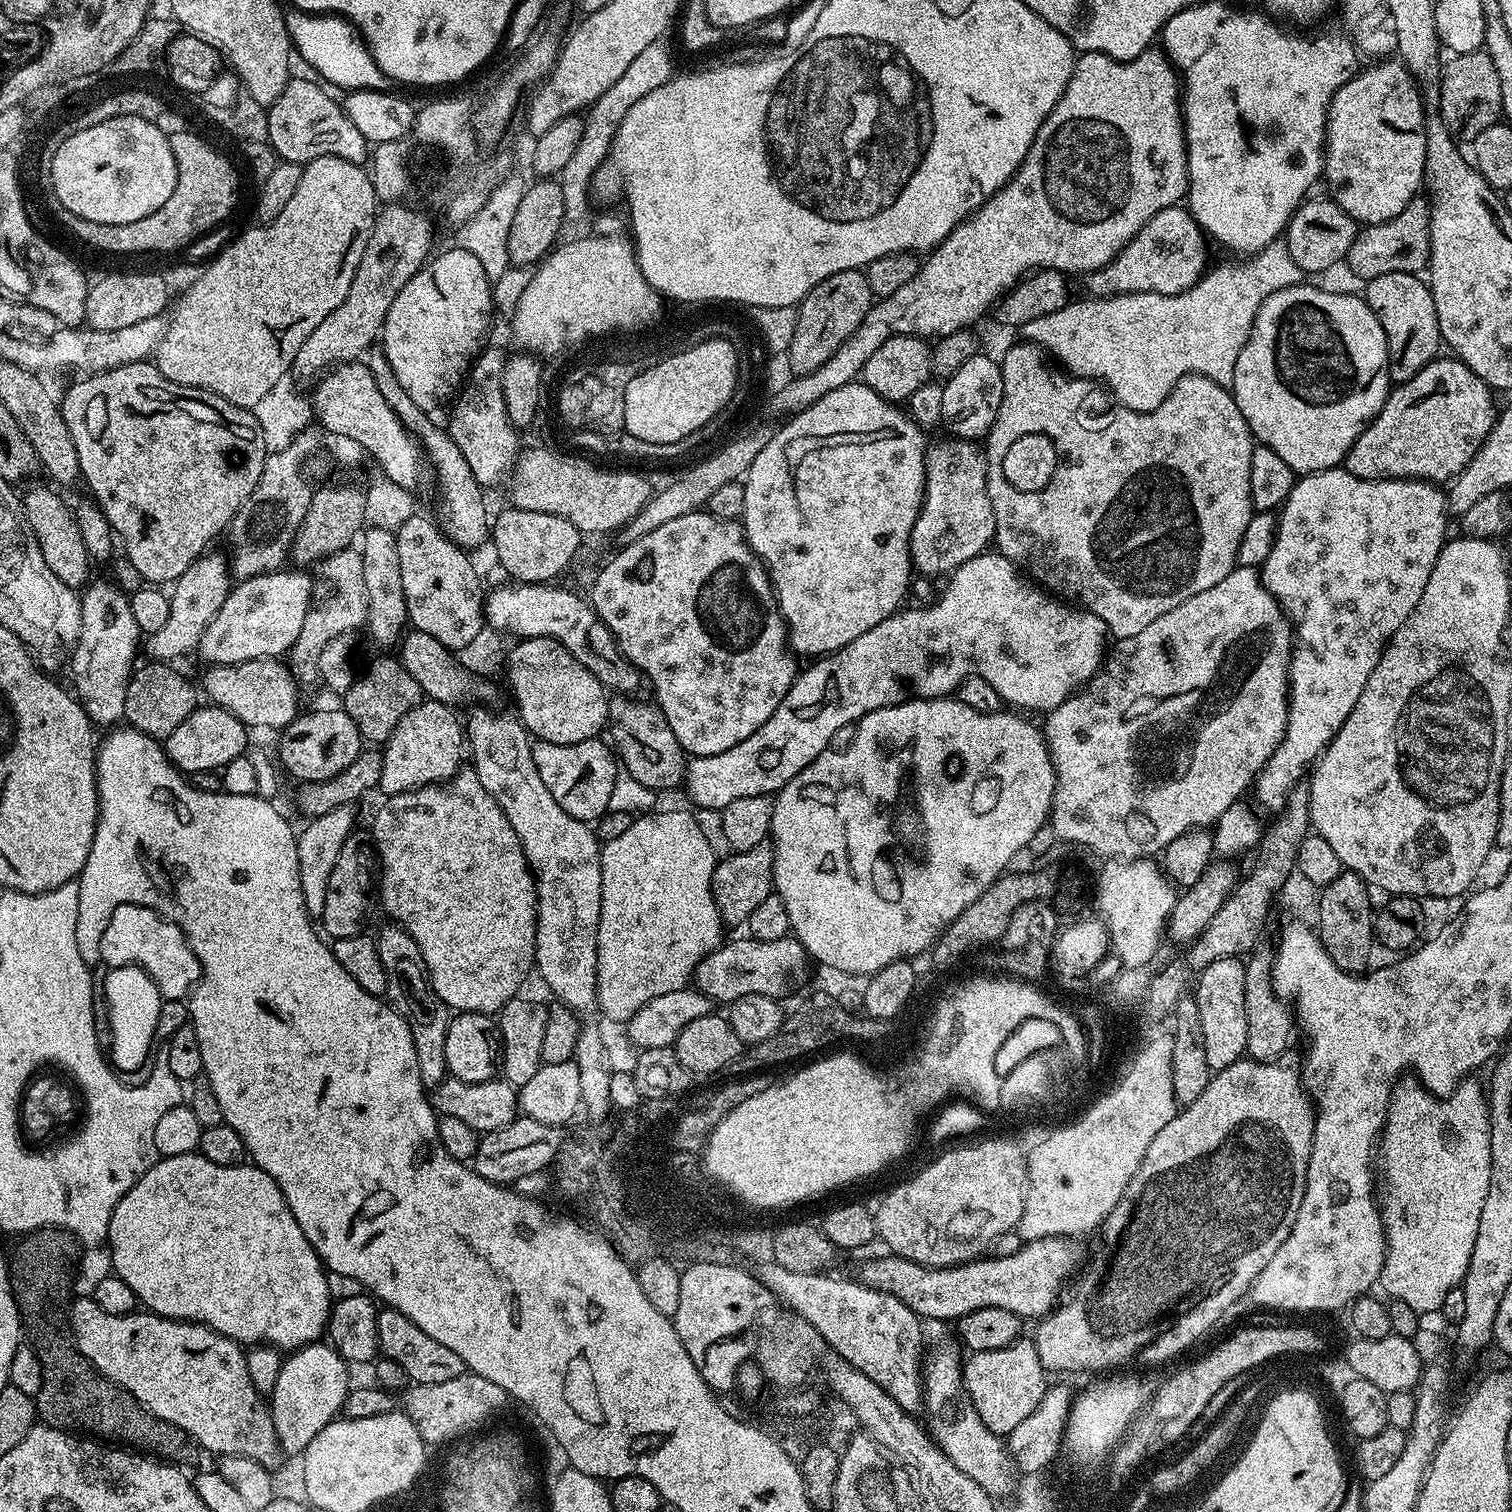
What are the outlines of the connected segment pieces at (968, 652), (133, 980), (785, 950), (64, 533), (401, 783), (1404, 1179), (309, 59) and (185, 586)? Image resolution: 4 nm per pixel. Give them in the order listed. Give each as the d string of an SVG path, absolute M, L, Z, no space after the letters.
M989 550L983 552L981 556L970 558L970 562L958 566L955 572L947 577L946 583L948 583L948 589L945 590L944 597L941 600L934 601L929 608L905 607L903 610L897 610L890 618L878 622L878 626L874 626L874 630L866 630L866 634L854 638L854 642L850 642L836 652L821 656L815 662L809 663L812 665L805 672L803 669L797 675L795 682L792 683L790 690L786 694L786 698L782 698L782 702L778 702L778 710L774 710L774 714L770 714L770 718L766 718L766 722L762 722L762 726L758 726L758 730L754 730L754 734L750 734L750 738L738 742L738 746L730 746L730 750L722 750L722 754L710 754L709 756L697 756L689 759L686 764L683 782L683 787L688 788L689 798L700 808L722 810L726 806L730 806L730 802L734 802L738 798L772 796L777 792L781 792L786 786L786 782L790 782L790 778L802 774L802 770L806 770L806 766L810 766L810 762L814 762L814 758L818 758L823 752L829 751L833 747L832 739L847 724L853 723L852 725L855 725L864 717L870 715L871 712L877 712L883 708L892 708L896 704L903 704L905 700L913 698L917 700L938 700L951 697L959 689L963 680L968 680L972 676L990 682L990 686L994 686L994 690L1000 695L1000 699L1005 705L1016 710L1033 708L1036 712L1047 714L1062 702L1066 702L1066 698L1070 698L1074 693L1079 692L1087 684L1090 677L1097 672L1101 664L1104 663L1106 645L1110 640L1106 622L1102 622L1102 618L1098 618L1098 614L1085 612L1083 608L1073 606L1071 603L1049 594L1043 587L1037 586L1031 579L1025 578L1021 569L1017 568L1015 564L1011 564L1005 556L1001 556L999 551Z
M138 965L108 968L105 973L104 1000L108 1003L108 1032L112 1035L110 1064L120 1074L136 1072L144 1063L147 1065L153 1055L152 1044L156 1040L158 1010L162 1003L158 986Z
M789 934L774 942L762 942L751 938L721 943L696 968L694 987L714 1002L728 1006L746 994L762 994L783 998L795 984L808 976L810 957L795 936Z
M32 488L28 493L23 493L22 507L30 530L42 550L46 566L50 566L50 570L58 574L58 578L62 578L66 586L77 590L83 589L89 583L88 575L92 572L94 561L88 555L86 542L82 542L82 534L78 530L73 509L68 509L63 498L48 488Z
M421 699L420 704L402 718L390 734L390 738L382 746L384 757L382 758L382 774L380 775L379 791L384 791L385 797L397 796L403 792L409 792L415 788L424 788L427 784L447 784L462 767L462 761L466 756L466 728L456 717L457 709L450 704L443 704L437 700Z
M1401 1078L1392 1089L1392 1100L1388 1104L1388 1116L1384 1120L1384 1131L1378 1141L1378 1176L1384 1179L1384 1200L1379 1205L1380 1216L1384 1220L1384 1237L1388 1249L1384 1255L1384 1265L1380 1271L1379 1287L1389 1292L1392 1300L1401 1300L1410 1310L1421 1314L1439 1313L1442 1302L1450 1290L1461 1287L1464 1275L1470 1266L1470 1254L1474 1250L1474 1238L1478 1238L1478 1218L1482 1218L1482 1206L1486 1203L1486 1190L1490 1190L1490 1122L1488 1121L1488 1097L1485 1089L1480 1089L1476 1078L1466 1078L1452 1092L1451 1096L1437 1098L1428 1092L1415 1078Z
M299 10L289 11L285 15L285 20L293 47L300 52L310 68L312 66L324 79L329 81L326 81L329 85L334 84L347 91L365 90L374 92L382 92L389 87L388 76L380 69L378 62L374 62L367 45L364 44L360 34L348 21L330 14L303 13Z
M209 551L199 556L191 566L171 585L170 588L170 619L167 620L162 630L149 632L146 636L146 652L156 662L176 662L179 656L187 652L195 653L200 646L200 639L210 626L214 614L226 602L230 591L230 560L227 555L219 556L218 553Z

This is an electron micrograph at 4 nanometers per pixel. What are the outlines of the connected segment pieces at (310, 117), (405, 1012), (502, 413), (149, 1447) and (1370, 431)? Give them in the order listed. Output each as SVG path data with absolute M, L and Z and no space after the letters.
M289 79L286 90L282 90L282 94L278 94L276 101L267 109L268 143L281 161L290 164L303 166L311 160L333 156L363 165L370 156L368 140L362 138L358 126L350 122L343 103L335 100L327 92L327 87L324 88L319 88L312 80Z
M395 922L385 923L380 936L375 937L378 958L382 958L382 970L386 970L386 993L396 1013L408 1022L408 1029L414 1038L414 1050L418 1058L418 1074L425 1089L435 1090L443 1080L449 1079L446 1066L446 1030L450 1019L450 1009L428 981L428 971L418 950L418 942L410 938L407 930Z
M485 347L469 368L467 377L451 405L446 431L448 437L462 450L474 478L482 486L496 484L504 475L509 475L517 456L522 451L521 433L508 420L504 397L504 365L506 352L500 348Z
M39 1228L37 1232L21 1235L20 1240L8 1260L8 1280L12 1284L12 1293L16 1299L16 1309L20 1312L20 1326L26 1343L32 1347L38 1362L42 1366L42 1390L34 1398L36 1415L43 1423L63 1432L83 1434L88 1438L99 1438L104 1442L115 1442L127 1446L140 1454L153 1458L163 1458L177 1466L192 1456L194 1441L178 1426L165 1420L159 1420L150 1414L128 1392L110 1382L92 1363L76 1348L72 1340L72 1329L68 1327L68 1310L73 1299L72 1267L79 1265L82 1260L82 1245L74 1234L65 1228Z
M1444 354L1439 358L1432 360L1426 366L1422 366L1422 370L1418 370L1418 374L1414 374L1414 378L1410 378L1405 384L1397 384L1391 390L1392 393L1387 393L1384 396L1384 405L1382 410L1376 413L1376 417L1370 421L1368 428L1361 434L1355 442L1352 443L1352 448L1346 453L1342 464L1348 469L1350 474L1354 474L1363 480L1427 480L1429 482L1445 482L1451 481L1460 471L1474 458L1474 454L1478 454L1478 450L1484 445L1485 438L1490 434L1490 430L1496 424L1498 415L1498 404L1492 401L1494 397L1493 389L1488 387L1486 382L1482 382L1482 378L1478 378L1478 374L1474 374L1474 370L1470 370L1470 366L1466 366L1463 362L1453 358L1451 355Z

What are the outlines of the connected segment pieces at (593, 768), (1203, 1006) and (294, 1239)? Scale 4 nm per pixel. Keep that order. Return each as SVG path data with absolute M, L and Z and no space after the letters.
M597 738L573 744L555 744L536 740L532 746L534 766L538 766L538 775L542 782L546 782L546 790L554 794L554 802L558 802L566 814L585 822L599 821L608 811L610 793L614 791L618 760L613 749L602 741Z
M1218 958L1200 969L1194 980L1196 1005L1202 1018L1202 1038L1206 1042L1206 1062L1213 1073L1238 1062L1248 1051L1244 966L1245 961L1240 958Z
M199 1151L166 1156L157 1159L156 1165L114 1206L114 1214L110 1218L110 1230L106 1241L107 1248L112 1252L112 1271L115 1276L122 1278L130 1290L134 1290L137 1301L147 1311L155 1312L158 1316L167 1316L170 1320L191 1320L193 1324L205 1324L207 1328L229 1336L231 1340L244 1346L272 1345L279 1350L295 1350L304 1348L307 1344L317 1343L325 1335L328 1319L334 1303L330 1292L329 1273L320 1261L320 1255L310 1246L306 1234L302 1234L302 1226L290 1214L290 1206L286 1206L286 1198L282 1190L278 1190L278 1182L270 1178L262 1169L251 1163L235 1164L234 1166L218 1166L210 1162L210 1158L200 1155Z

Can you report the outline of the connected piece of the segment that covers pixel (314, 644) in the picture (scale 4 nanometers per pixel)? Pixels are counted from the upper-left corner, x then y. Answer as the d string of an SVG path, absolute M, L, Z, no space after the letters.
M355 547L344 548L335 552L326 561L328 576L332 579L332 589L325 600L317 599L306 614L306 622L302 622L302 630L298 638L294 638L294 646L287 653L286 660L290 665L296 683L301 686L317 683L320 680L318 670L318 654L332 641L337 634L356 632L365 627L367 618L367 588L363 582L363 558Z

